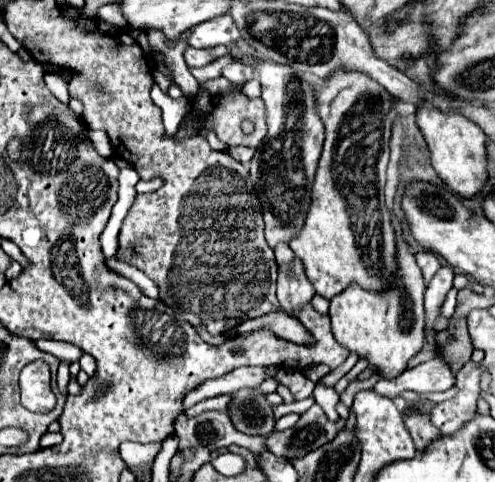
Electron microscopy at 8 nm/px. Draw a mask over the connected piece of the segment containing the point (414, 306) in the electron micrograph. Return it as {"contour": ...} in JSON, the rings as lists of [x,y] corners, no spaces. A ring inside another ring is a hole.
{"contour":[[[392,215],[392,227],[394,227],[394,233],[396,233],[396,263],[398,263],[398,269],[394,273],[394,281],[390,283],[390,287],[386,287],[386,291],[382,291],[382,293],[372,293],[368,289],[360,289],[358,283],[350,283],[330,303],[332,333],[334,333],[336,341],[342,343],[344,347],[348,347],[350,351],[356,351],[360,357],[368,357],[368,361],[378,367],[378,371],[384,379],[398,377],[406,369],[408,359],[412,359],[424,343],[424,289],[426,289],[426,283],[424,283],[420,267],[416,265],[414,253],[410,251],[410,245],[402,237],[402,227],[404,225],[394,215]]]}

